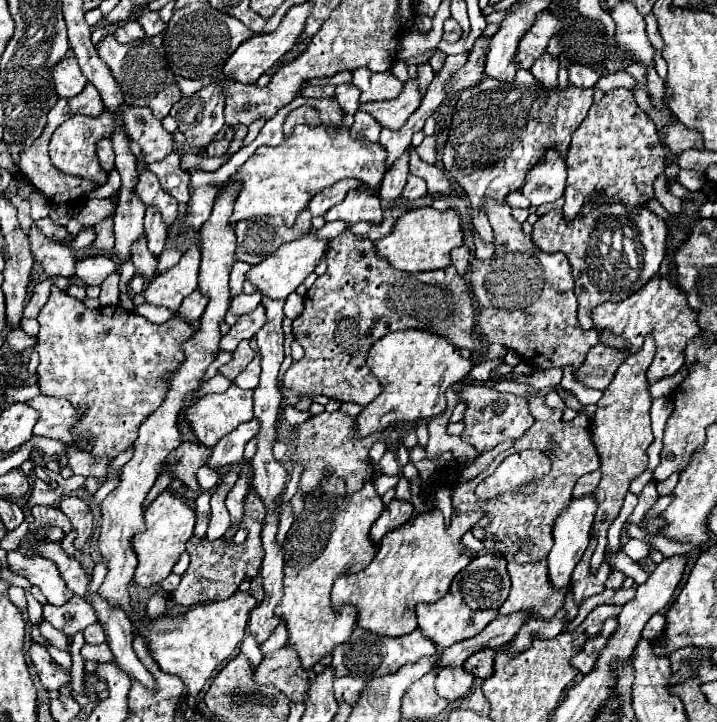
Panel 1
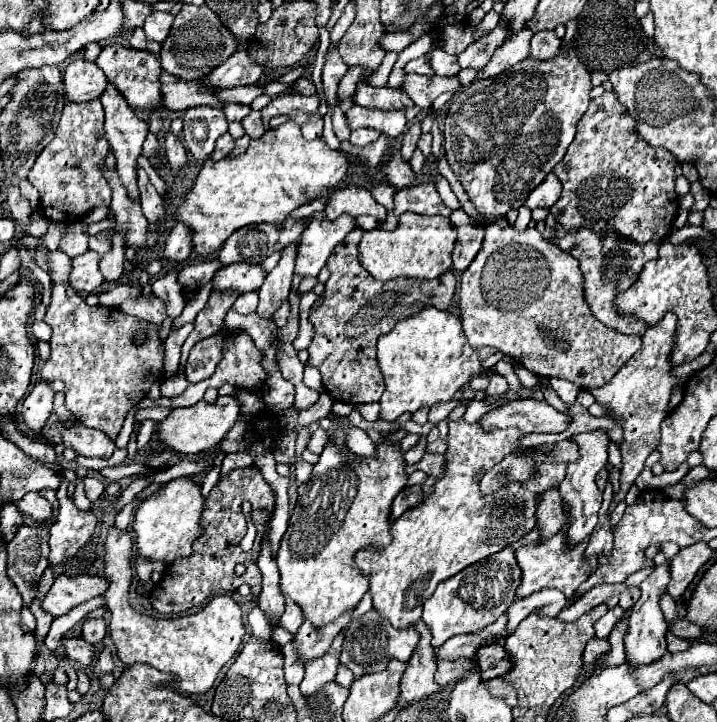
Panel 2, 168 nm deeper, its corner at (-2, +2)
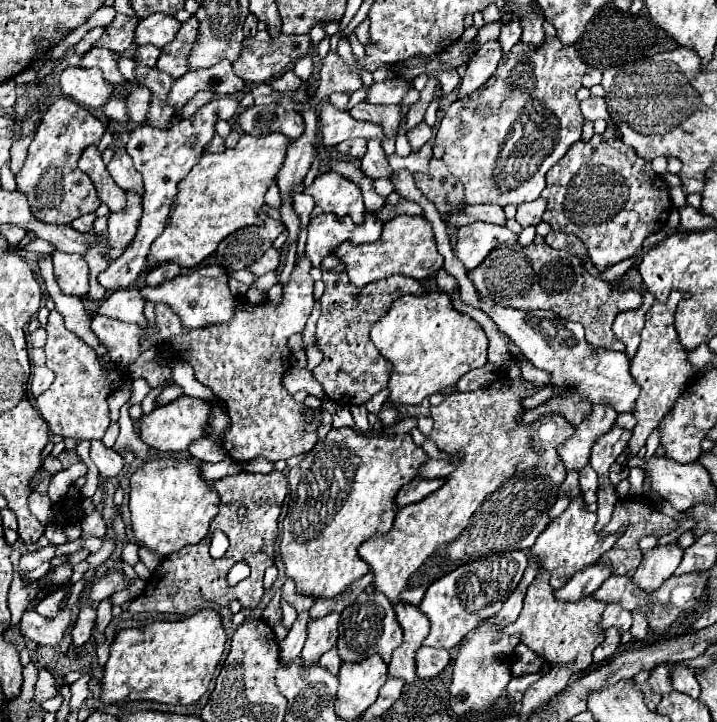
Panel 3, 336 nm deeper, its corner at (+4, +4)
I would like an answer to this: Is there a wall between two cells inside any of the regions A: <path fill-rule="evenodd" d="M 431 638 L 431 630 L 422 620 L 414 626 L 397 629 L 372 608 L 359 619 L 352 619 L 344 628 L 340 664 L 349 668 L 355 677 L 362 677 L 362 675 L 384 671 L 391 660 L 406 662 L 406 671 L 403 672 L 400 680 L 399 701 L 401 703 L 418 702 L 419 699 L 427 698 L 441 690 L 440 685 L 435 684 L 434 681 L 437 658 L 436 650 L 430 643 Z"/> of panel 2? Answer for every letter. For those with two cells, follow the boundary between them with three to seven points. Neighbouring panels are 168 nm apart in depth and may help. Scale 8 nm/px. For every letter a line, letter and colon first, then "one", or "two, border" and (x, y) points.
A: two, border (414, 626), (419, 638), (413, 653), (405, 661)

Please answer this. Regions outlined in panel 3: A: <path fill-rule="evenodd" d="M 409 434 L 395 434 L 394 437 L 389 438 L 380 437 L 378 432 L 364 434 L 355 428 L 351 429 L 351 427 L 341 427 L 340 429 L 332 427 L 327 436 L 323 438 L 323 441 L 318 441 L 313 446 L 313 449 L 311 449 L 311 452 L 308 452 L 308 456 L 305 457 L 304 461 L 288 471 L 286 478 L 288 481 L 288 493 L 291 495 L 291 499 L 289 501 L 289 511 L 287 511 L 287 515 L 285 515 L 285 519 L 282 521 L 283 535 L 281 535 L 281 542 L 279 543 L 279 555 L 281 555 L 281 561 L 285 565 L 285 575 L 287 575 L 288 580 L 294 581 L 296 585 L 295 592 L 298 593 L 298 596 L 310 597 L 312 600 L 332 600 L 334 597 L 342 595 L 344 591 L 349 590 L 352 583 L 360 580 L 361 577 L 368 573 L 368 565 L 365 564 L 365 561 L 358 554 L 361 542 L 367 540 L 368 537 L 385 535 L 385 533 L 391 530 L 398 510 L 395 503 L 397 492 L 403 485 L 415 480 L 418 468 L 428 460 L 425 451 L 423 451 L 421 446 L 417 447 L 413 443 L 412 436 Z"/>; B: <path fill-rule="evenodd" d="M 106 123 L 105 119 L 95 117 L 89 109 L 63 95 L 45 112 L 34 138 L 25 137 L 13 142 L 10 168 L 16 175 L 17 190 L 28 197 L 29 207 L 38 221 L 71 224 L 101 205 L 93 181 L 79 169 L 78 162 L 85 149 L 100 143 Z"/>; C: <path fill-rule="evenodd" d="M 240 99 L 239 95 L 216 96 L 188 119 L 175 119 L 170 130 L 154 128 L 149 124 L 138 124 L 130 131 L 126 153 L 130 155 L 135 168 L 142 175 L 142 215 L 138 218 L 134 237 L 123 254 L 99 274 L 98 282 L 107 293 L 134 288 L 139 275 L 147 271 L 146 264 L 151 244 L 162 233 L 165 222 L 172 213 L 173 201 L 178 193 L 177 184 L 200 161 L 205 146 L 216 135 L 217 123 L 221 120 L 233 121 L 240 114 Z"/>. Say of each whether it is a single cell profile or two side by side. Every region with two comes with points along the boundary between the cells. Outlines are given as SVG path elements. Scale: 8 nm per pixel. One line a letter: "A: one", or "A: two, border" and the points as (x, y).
A: one
B: two, border (32, 138), (24, 161), (16, 176)
C: one

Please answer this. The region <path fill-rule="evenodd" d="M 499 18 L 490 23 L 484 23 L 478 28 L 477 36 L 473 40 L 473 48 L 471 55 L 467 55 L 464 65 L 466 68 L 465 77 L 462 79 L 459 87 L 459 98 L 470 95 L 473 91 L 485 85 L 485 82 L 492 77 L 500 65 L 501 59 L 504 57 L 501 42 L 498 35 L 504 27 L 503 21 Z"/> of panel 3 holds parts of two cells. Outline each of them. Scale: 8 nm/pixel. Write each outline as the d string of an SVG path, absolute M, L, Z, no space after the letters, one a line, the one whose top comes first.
M499 18L490 23L484 23L481 28L478 28L477 36L473 40L473 48L471 55L467 55L467 58L464 62L464 65L468 66L469 63L473 60L475 53L479 51L479 48L487 41L498 39L498 35L501 34L501 29L504 27L503 21L505 19Z
M499 38L484 43L473 56L471 63L468 64L465 77L458 85L459 98L470 95L473 91L480 89L481 85L485 85L485 82L497 70L497 66L500 65L503 57L504 53Z

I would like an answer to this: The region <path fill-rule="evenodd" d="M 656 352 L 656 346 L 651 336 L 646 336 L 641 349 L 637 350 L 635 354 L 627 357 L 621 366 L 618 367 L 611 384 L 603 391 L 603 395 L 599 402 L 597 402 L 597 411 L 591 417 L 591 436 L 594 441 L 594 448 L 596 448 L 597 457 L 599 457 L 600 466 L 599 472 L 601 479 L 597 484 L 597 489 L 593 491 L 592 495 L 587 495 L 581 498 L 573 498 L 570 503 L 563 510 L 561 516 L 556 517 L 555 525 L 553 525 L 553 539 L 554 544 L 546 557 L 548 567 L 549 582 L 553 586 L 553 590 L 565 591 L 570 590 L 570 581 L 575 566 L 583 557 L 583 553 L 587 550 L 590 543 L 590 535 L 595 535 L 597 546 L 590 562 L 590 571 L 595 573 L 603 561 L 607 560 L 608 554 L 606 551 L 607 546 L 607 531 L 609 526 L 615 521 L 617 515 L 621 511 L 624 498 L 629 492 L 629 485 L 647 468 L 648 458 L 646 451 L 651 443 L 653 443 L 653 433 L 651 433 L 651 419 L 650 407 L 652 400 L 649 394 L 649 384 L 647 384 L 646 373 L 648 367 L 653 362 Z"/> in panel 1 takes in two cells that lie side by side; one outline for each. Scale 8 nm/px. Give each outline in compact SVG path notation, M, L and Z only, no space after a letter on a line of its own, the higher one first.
M646 336L641 349L627 357L618 367L611 384L603 391L597 402L597 411L591 417L591 436L599 457L601 479L592 496L597 503L597 511L592 523L591 534L595 535L597 546L590 562L590 571L595 573L603 561L607 560L607 531L621 511L624 498L629 492L629 485L647 468L646 451L653 443L651 433L649 394L646 373L653 362L656 346L651 336Z
M592 495L581 498L573 498L563 510L561 516L556 517L555 525L553 525L554 544L546 557L548 567L549 582L553 586L553 590L565 591L570 590L570 581L575 566L583 557L583 553L587 550L590 543L590 535L592 523L597 511L597 503Z

